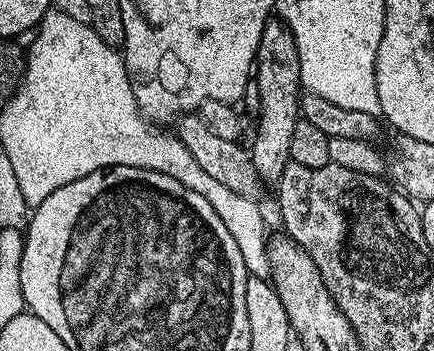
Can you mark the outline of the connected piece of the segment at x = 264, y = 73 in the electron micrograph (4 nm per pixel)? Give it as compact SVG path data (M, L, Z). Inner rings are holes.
M270 18L259 42L255 79L259 86L262 108L256 113L258 137L251 151L258 181L262 185L275 186L281 181L283 166L290 161L291 134L299 119L299 93L302 91L297 47L291 30L280 19Z

